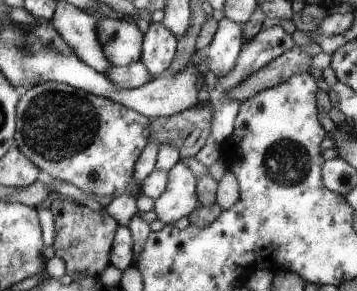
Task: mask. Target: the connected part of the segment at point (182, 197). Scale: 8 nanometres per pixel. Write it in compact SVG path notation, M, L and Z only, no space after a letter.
M179 160L168 171L165 191L154 200L154 209L158 219L167 225L173 225L181 217L187 217L197 209L197 181L191 169Z

